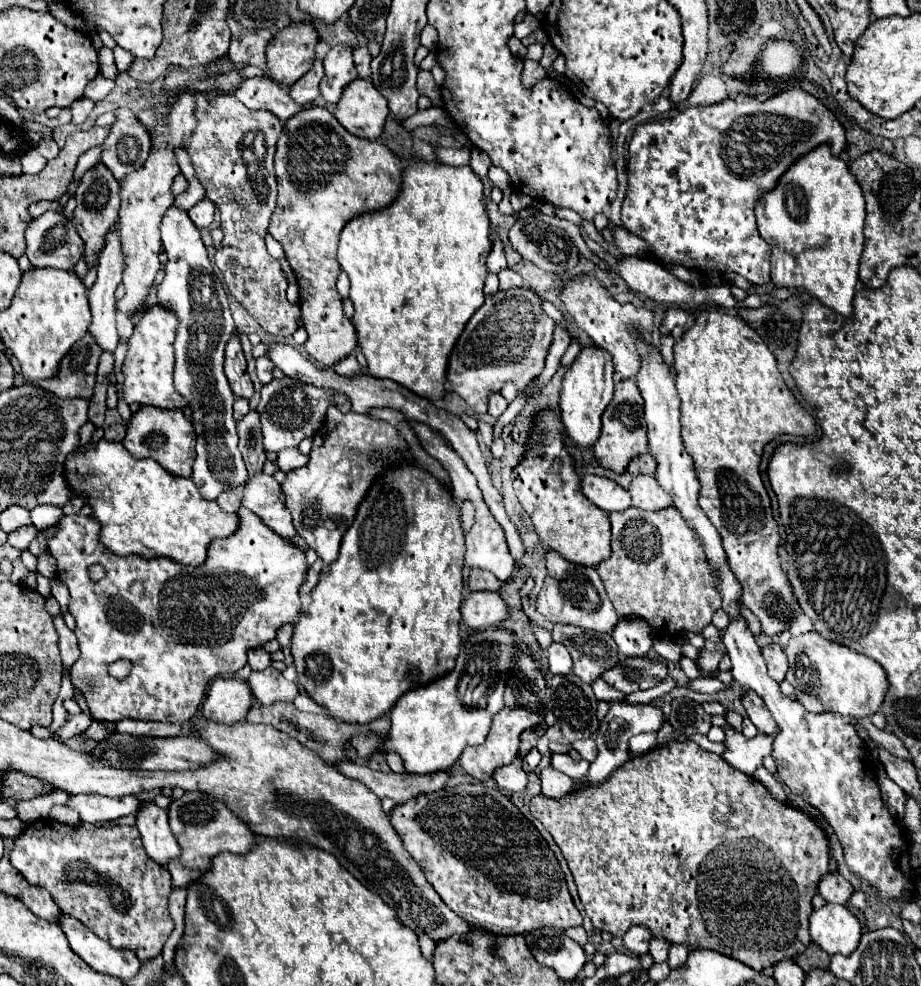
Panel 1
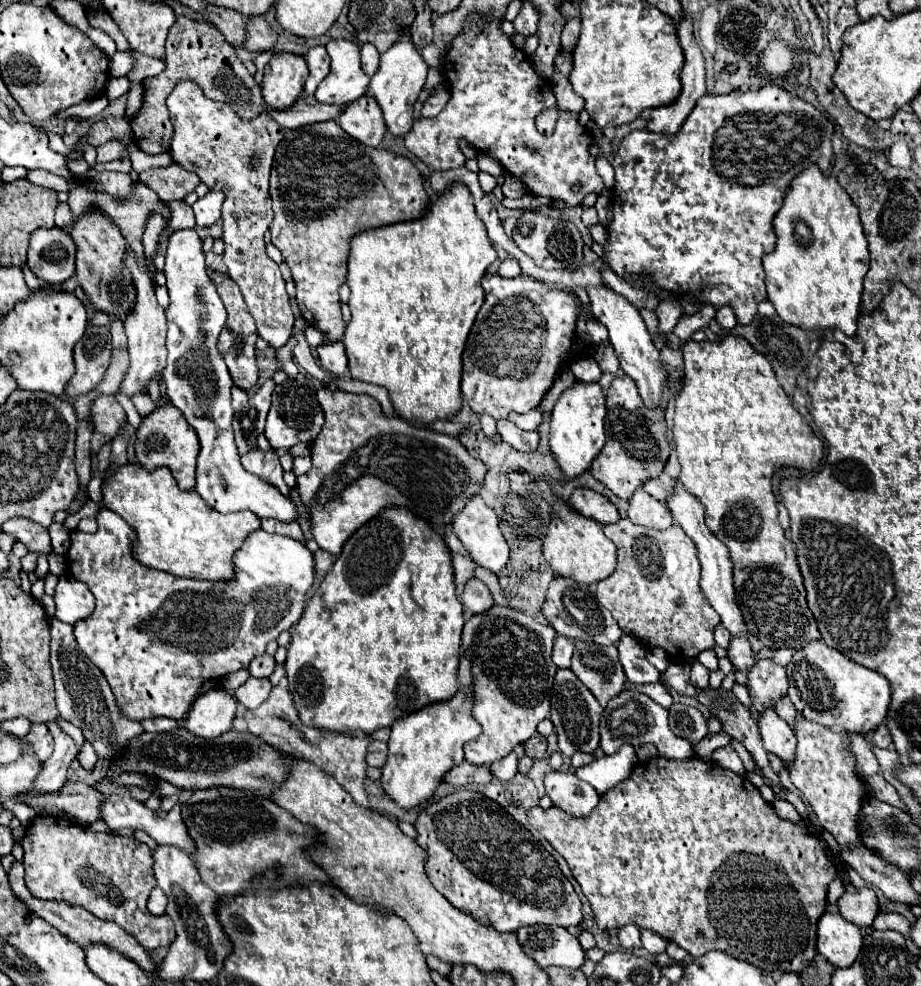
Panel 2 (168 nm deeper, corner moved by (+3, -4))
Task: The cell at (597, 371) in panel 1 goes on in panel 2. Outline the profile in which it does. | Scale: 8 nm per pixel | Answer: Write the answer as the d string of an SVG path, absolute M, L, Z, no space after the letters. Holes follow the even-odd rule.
M575 382L569 390L565 390L559 400L555 402L553 414L551 414L551 434L549 434L549 446L559 462L561 470L575 478L581 472L585 472L593 458L599 454L599 450L605 444L605 394L599 386L599 382Z

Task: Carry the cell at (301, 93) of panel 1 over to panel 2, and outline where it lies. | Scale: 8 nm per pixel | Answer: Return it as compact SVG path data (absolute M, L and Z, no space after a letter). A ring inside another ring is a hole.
M315 46L315 48L309 48L307 50L305 60L307 60L307 66L309 66L309 78L305 82L303 96L311 96L315 92L315 88L329 74L329 54L327 54L325 46Z

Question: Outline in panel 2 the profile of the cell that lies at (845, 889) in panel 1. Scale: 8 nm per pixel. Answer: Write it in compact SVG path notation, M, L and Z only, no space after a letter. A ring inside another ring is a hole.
M847 888L847 892L839 898L837 906L839 906L839 914L857 926L871 926L875 914L879 912L875 892L867 888L863 890Z

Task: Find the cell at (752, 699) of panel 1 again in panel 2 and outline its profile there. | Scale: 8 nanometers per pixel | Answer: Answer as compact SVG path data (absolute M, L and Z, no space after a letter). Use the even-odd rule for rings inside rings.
M767 708L767 712L761 712L757 716L757 724L759 724L765 750L777 754L783 762L785 760L789 762L795 754L795 744L797 744L789 724L781 720L773 708Z

